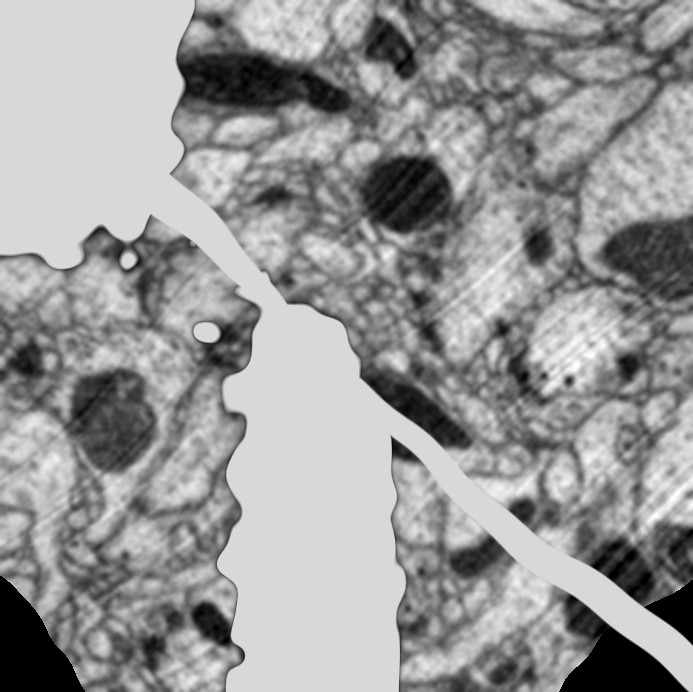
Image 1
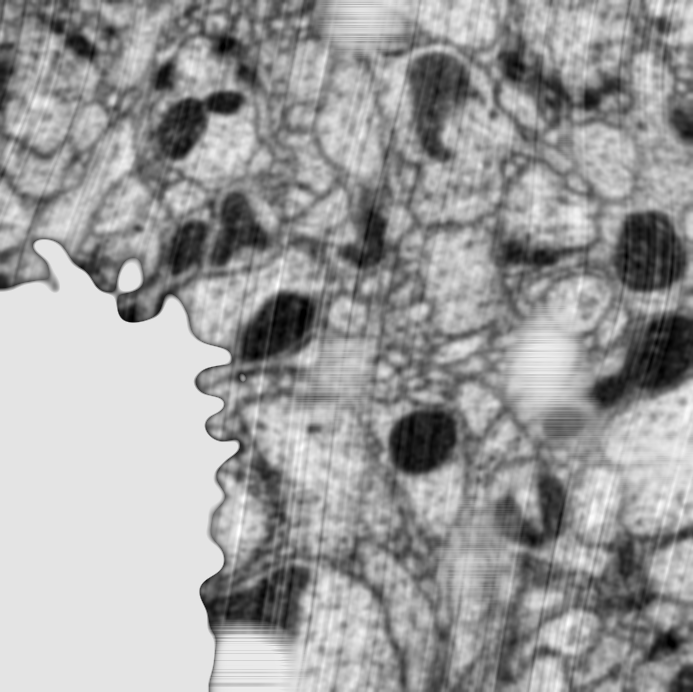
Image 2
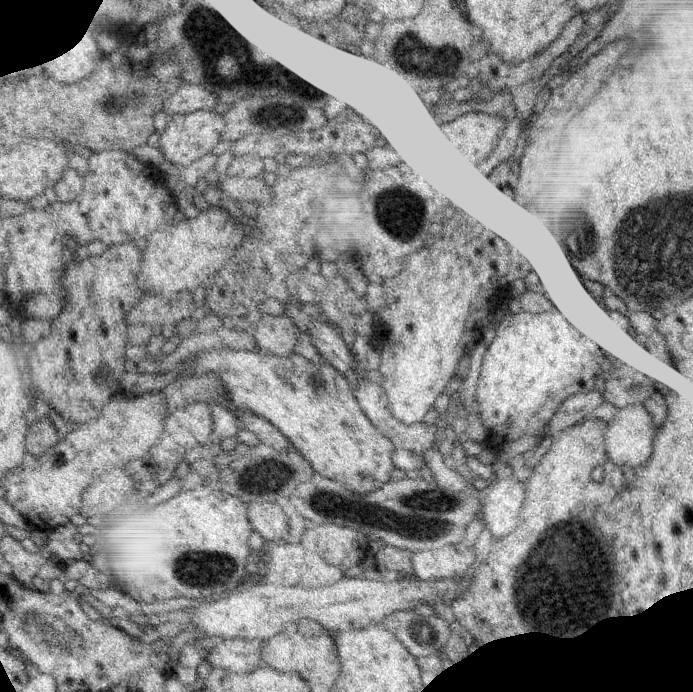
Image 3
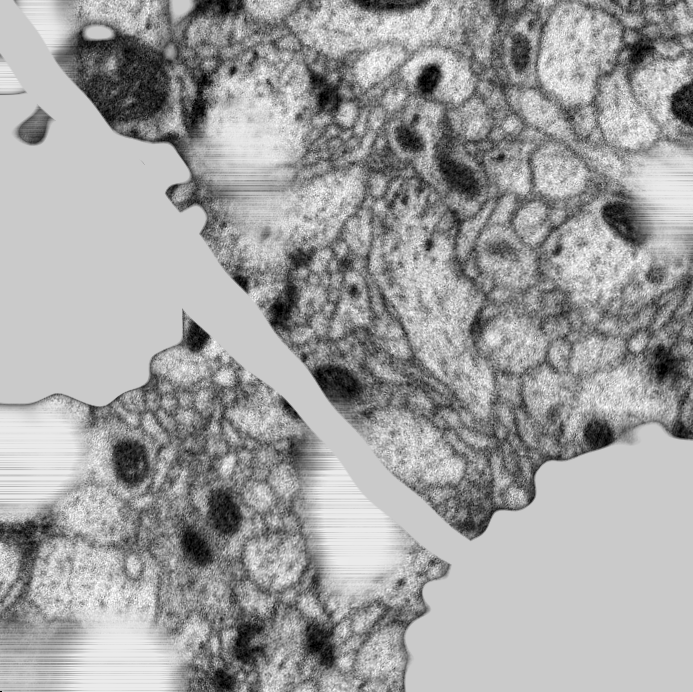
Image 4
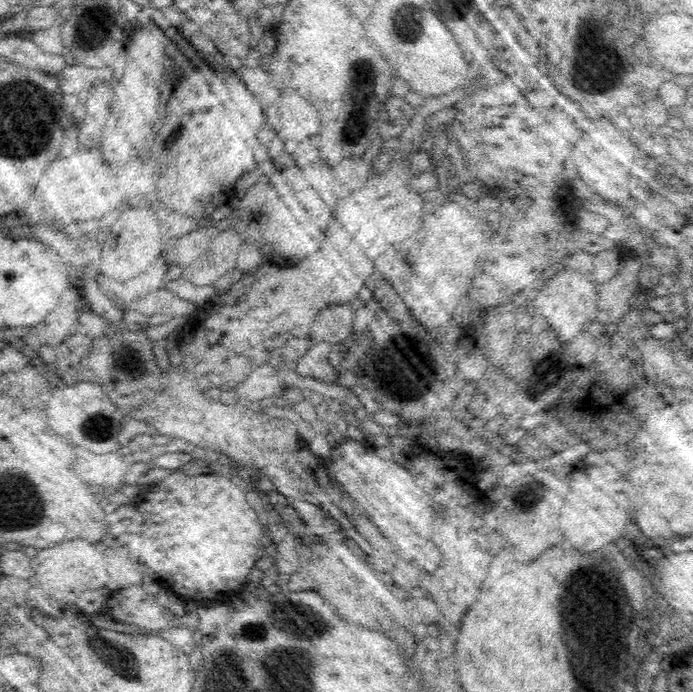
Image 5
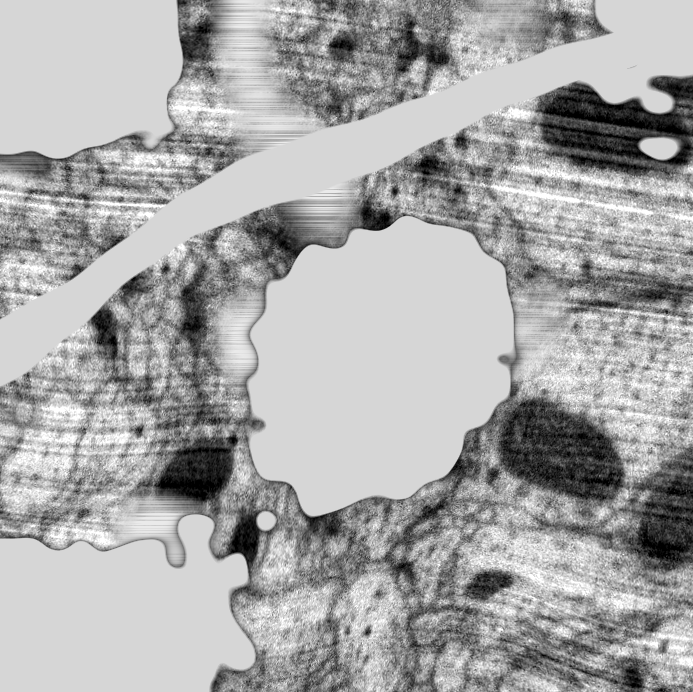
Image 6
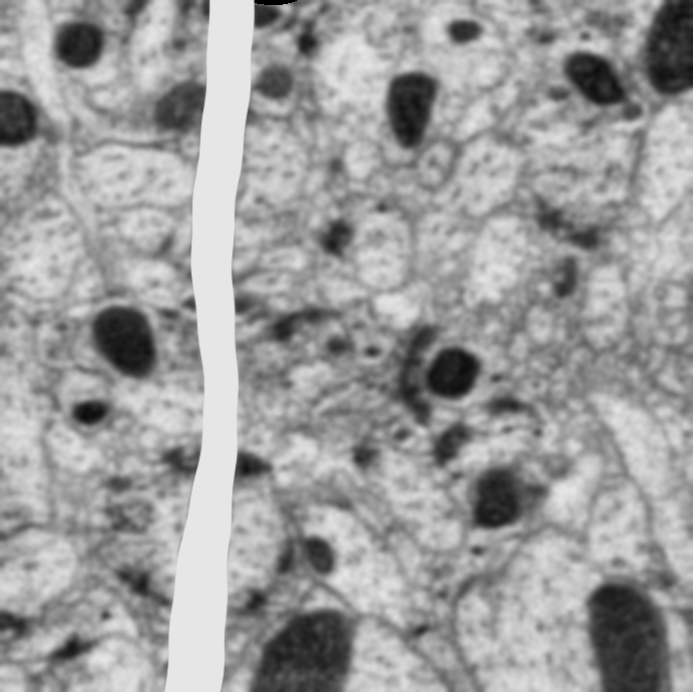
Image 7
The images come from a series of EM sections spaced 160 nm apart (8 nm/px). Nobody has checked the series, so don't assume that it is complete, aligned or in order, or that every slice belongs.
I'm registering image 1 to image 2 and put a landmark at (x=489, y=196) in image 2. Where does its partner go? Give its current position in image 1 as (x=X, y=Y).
(x=130, y=341)

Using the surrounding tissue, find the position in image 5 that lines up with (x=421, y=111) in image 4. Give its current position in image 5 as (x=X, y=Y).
(x=121, y=418)

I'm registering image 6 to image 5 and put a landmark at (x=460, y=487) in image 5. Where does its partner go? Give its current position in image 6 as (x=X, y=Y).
(x=438, y=196)

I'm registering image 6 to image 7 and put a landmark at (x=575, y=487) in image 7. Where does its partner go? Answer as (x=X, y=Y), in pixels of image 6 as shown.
(x=423, y=81)

